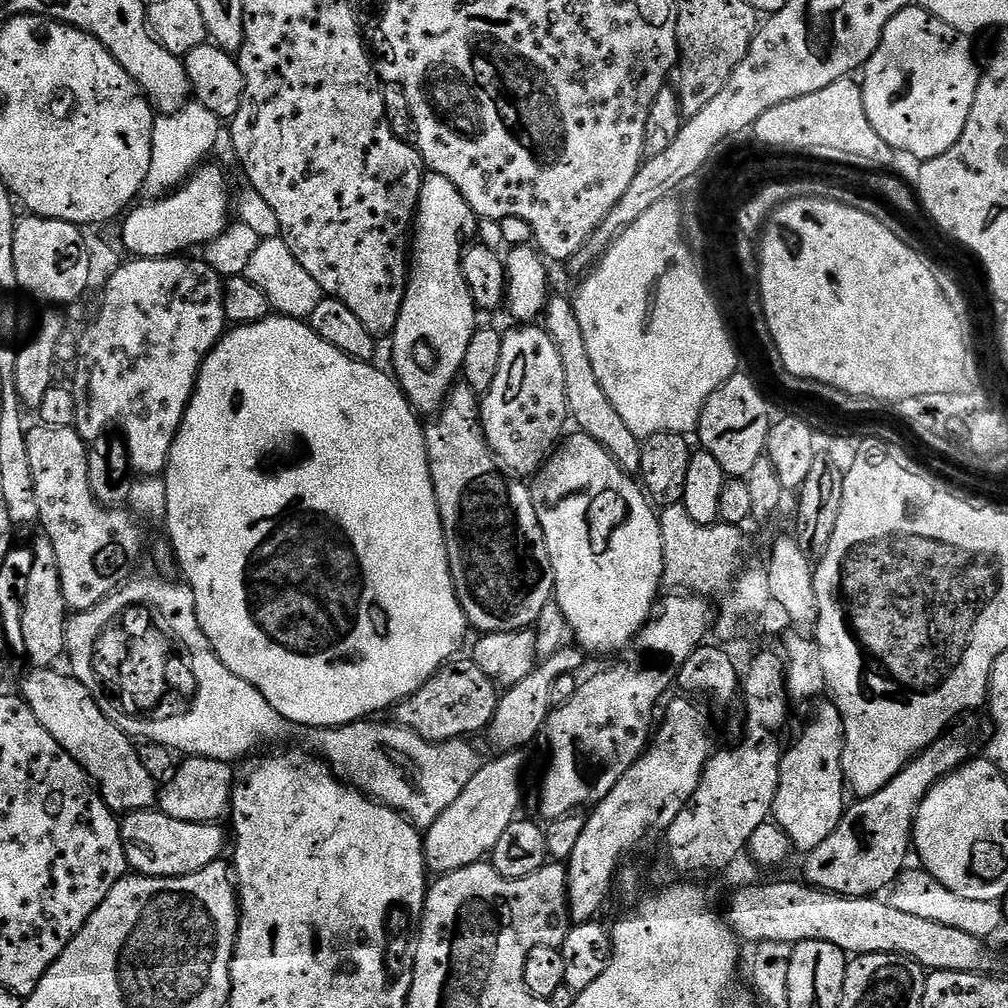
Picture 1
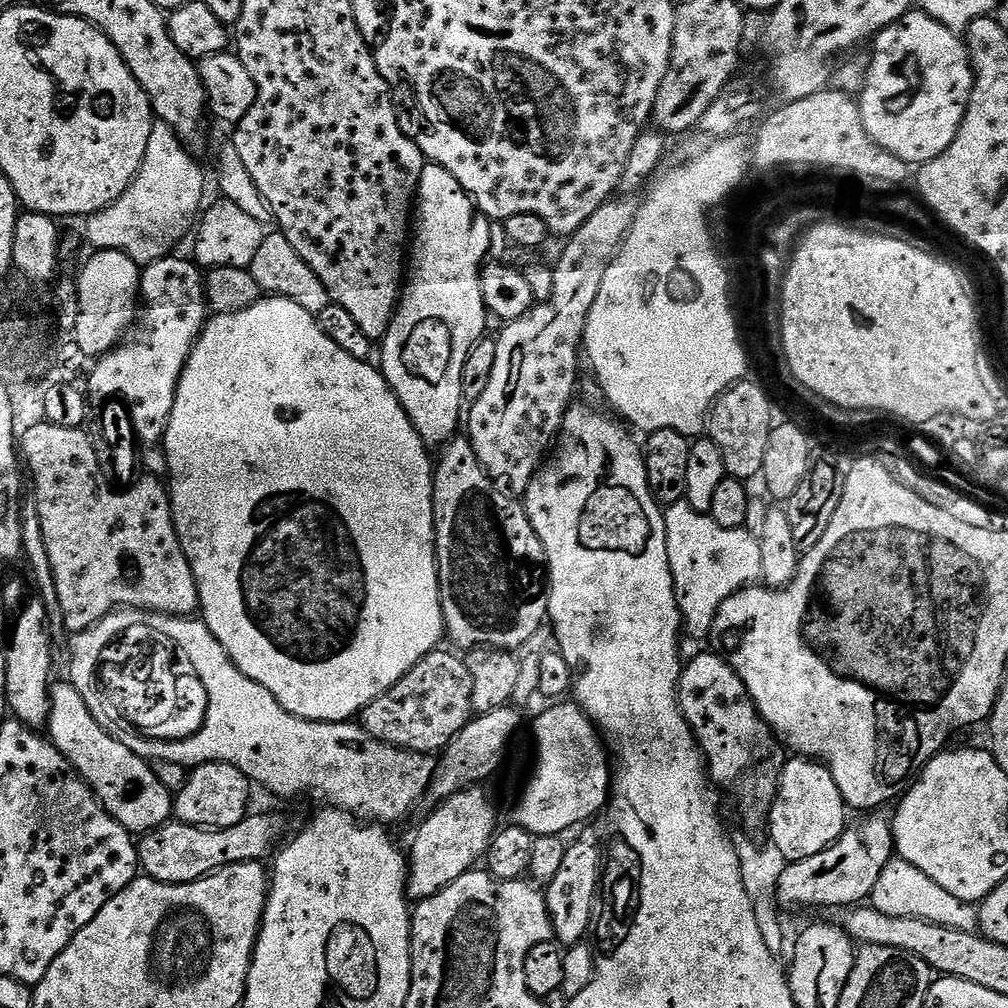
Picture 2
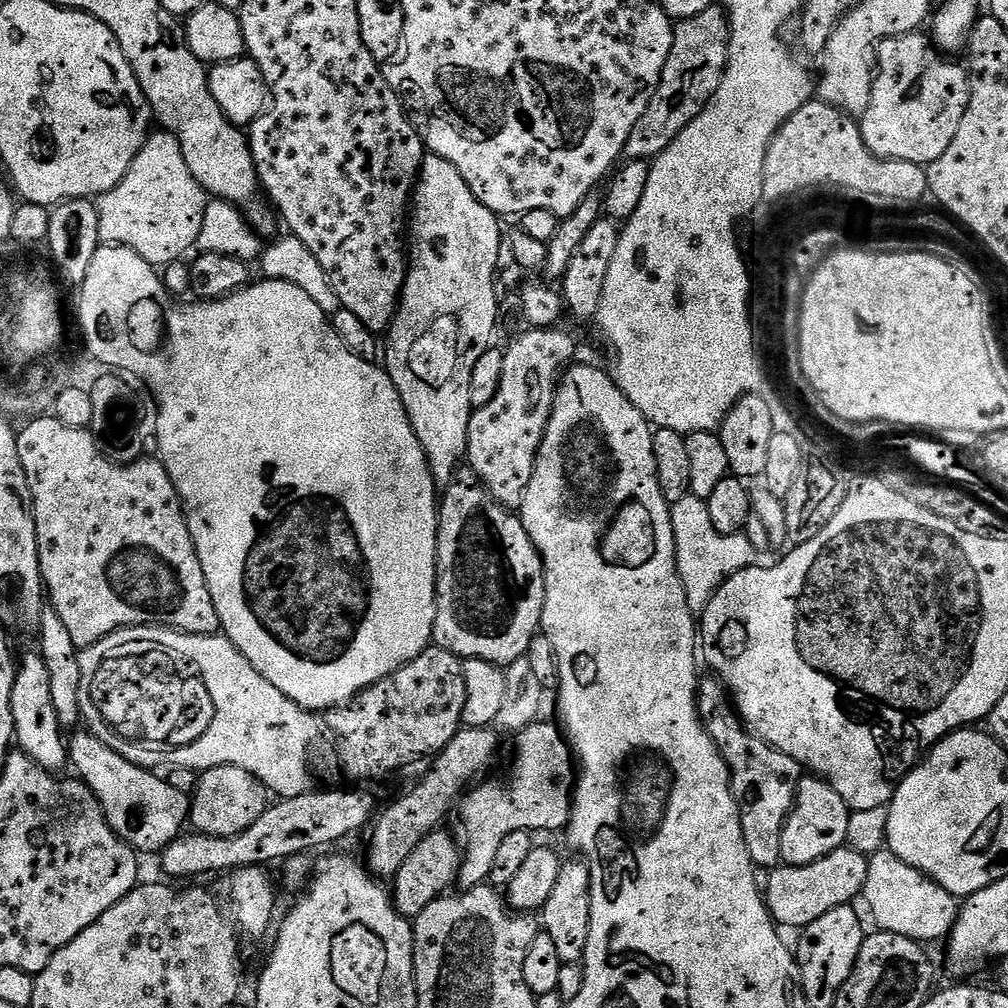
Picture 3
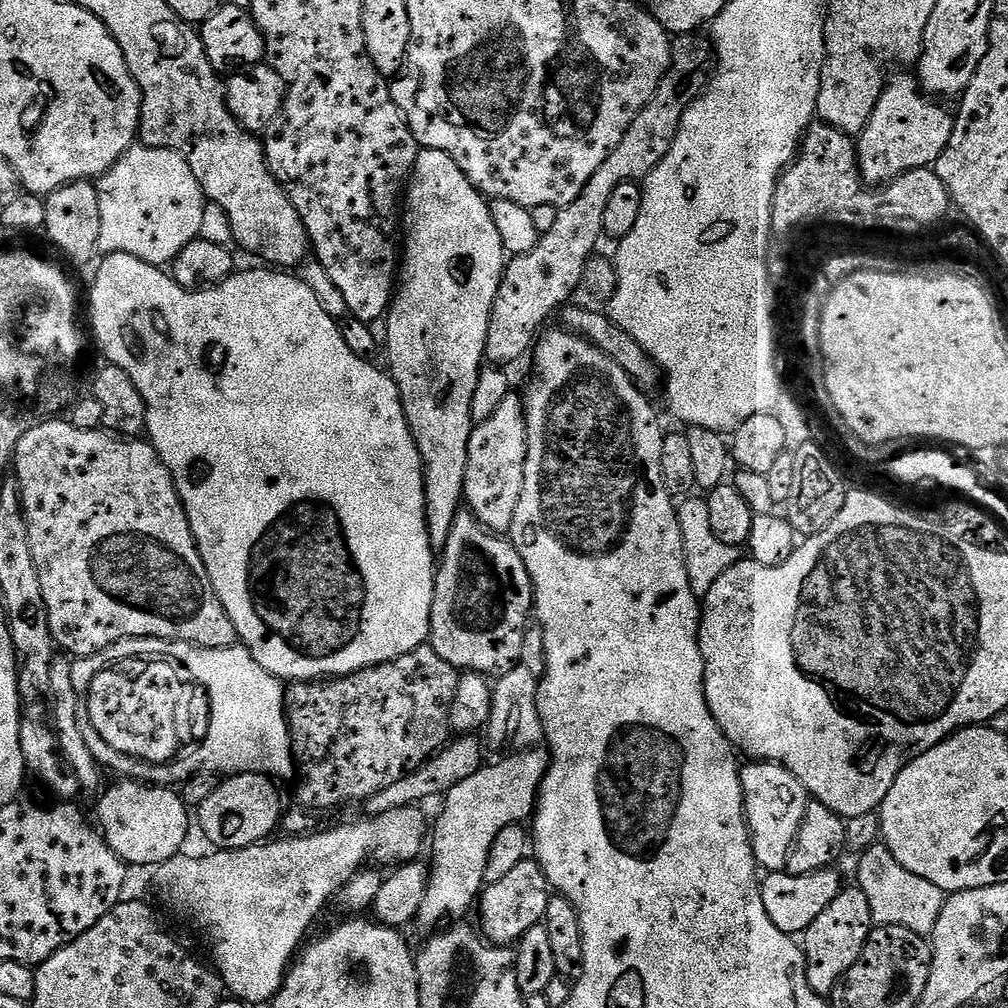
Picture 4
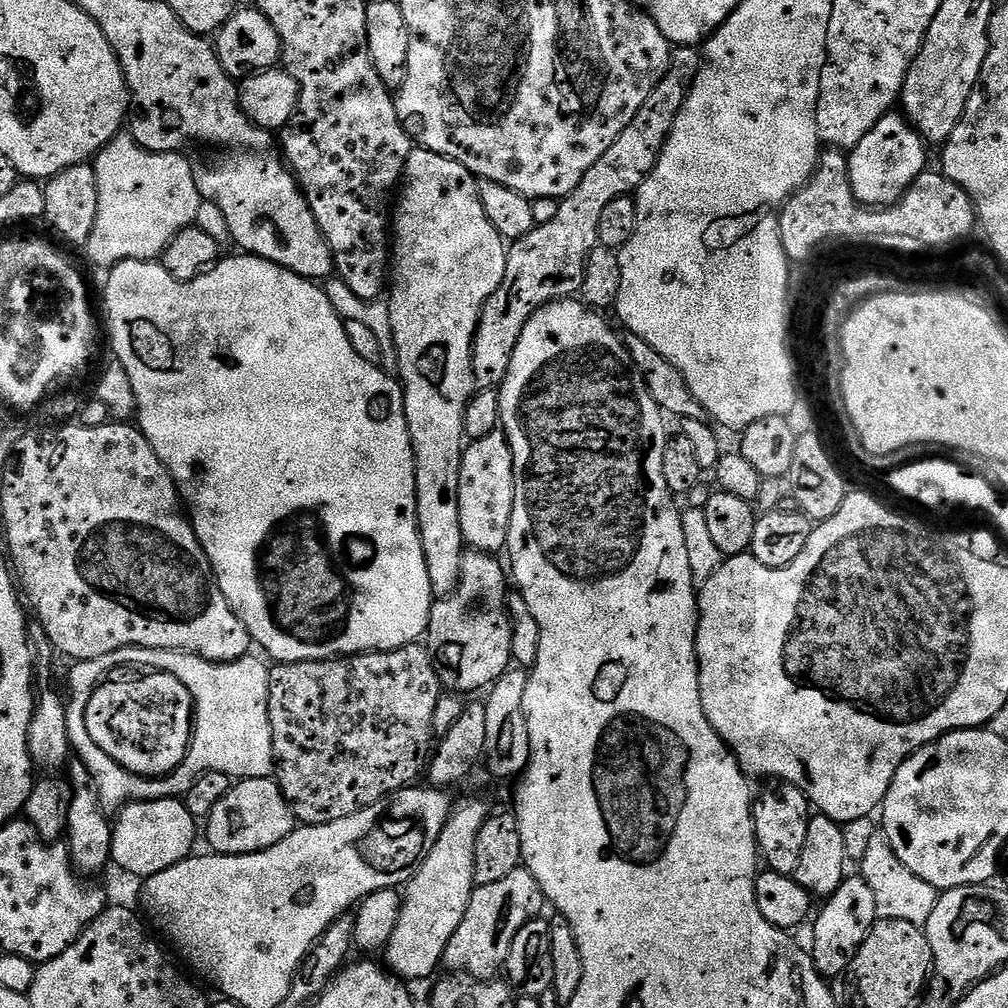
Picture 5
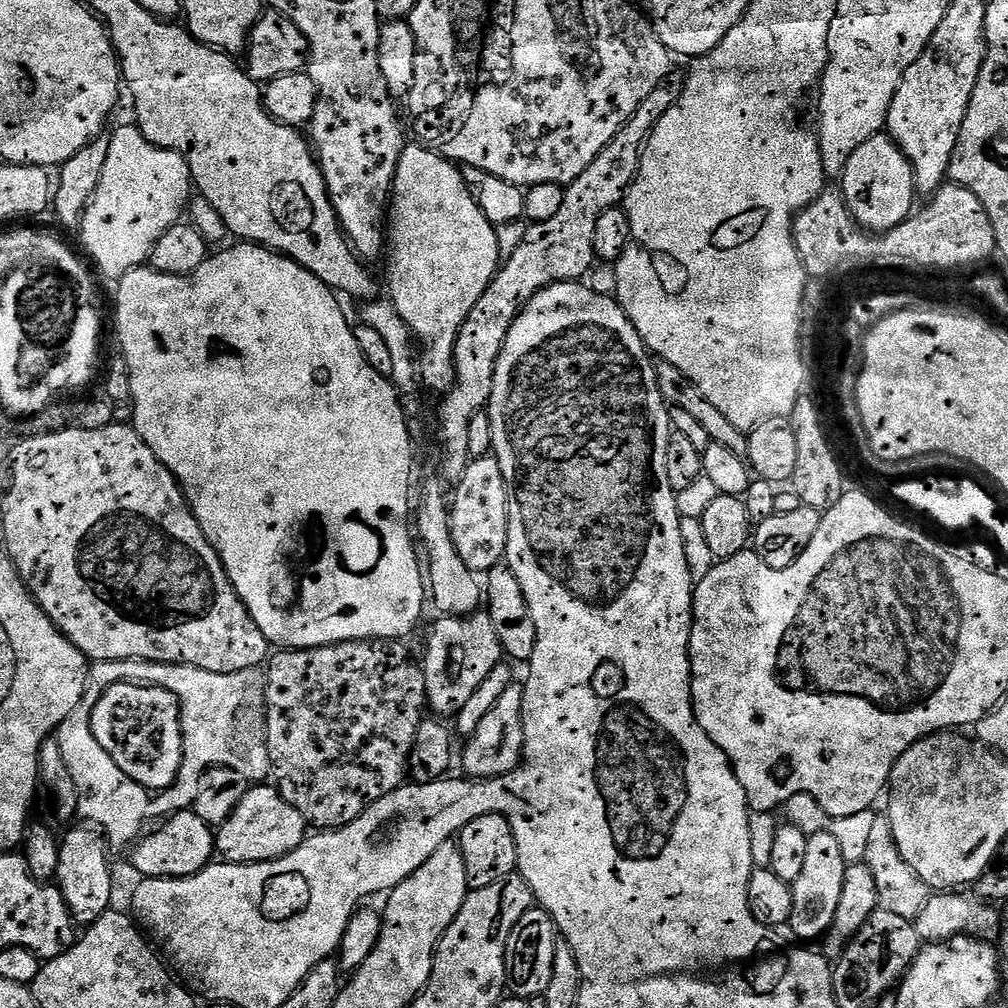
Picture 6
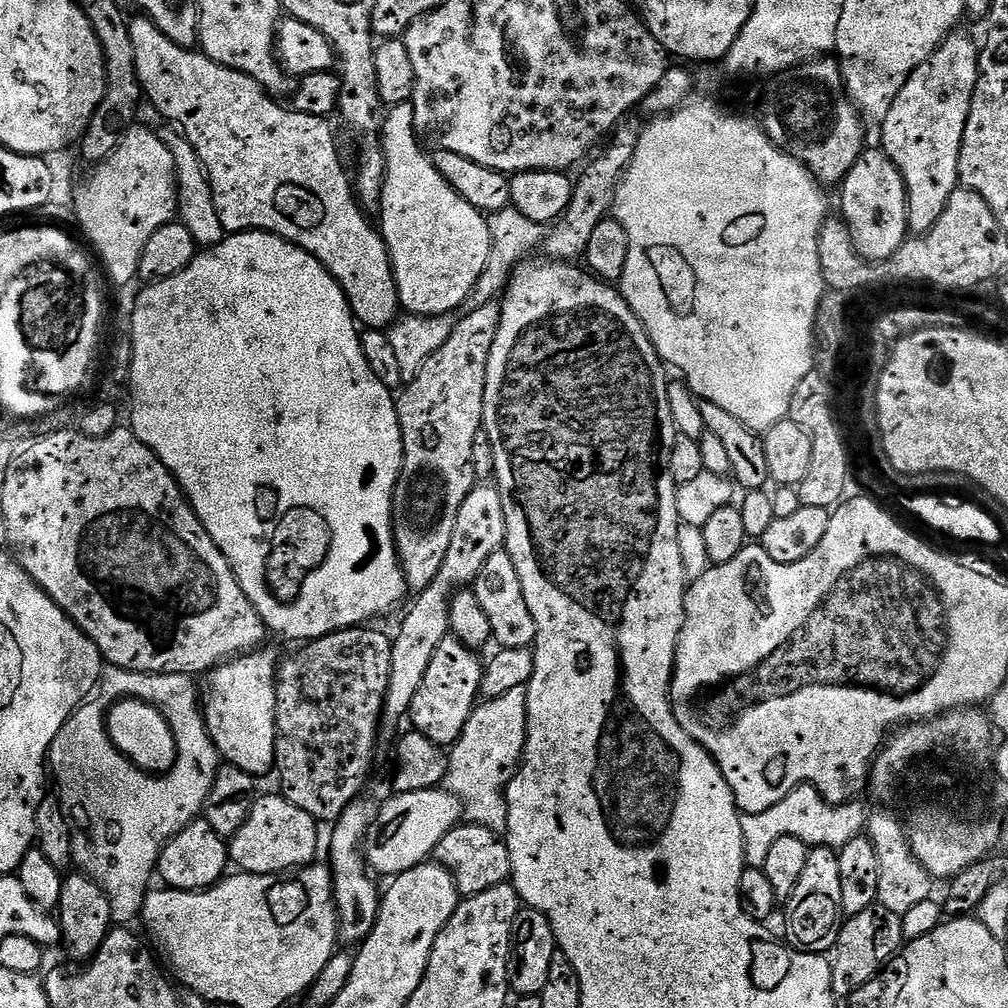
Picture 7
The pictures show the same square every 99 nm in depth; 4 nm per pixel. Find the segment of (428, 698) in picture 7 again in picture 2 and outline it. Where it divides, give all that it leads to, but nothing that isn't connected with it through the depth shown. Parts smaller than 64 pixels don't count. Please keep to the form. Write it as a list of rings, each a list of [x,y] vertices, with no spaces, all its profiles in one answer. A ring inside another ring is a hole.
[[[453,438],[443,445],[439,452],[440,457],[438,455],[435,457],[432,474],[432,501],[436,515],[436,569],[440,575],[440,601],[442,602],[444,631],[447,639],[449,641],[452,639],[457,644],[455,647],[460,650],[469,648],[523,649],[526,638],[530,638],[530,634],[534,634],[534,630],[545,627],[548,620],[548,555],[544,549],[544,543],[538,538],[523,503],[517,497],[505,492],[504,489],[497,488],[496,483],[486,474],[486,470],[474,454],[471,440]]]

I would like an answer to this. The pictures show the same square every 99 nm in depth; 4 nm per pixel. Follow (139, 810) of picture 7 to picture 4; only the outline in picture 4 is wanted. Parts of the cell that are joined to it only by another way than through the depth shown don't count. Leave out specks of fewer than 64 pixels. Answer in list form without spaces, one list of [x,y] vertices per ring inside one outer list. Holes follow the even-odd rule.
[[[130,638],[93,656],[73,659],[72,677],[74,691],[80,699],[78,730],[82,734],[82,739],[86,746],[90,746],[90,754],[94,754],[101,769],[109,773],[117,772],[117,777],[139,780],[153,786],[180,786],[184,781],[202,772],[223,774],[225,777],[235,776],[237,772],[253,772],[271,776],[280,782],[293,775],[292,735],[288,733],[288,718],[284,711],[285,685],[262,666],[258,666],[254,654],[250,654],[250,650],[239,642],[231,648],[200,648],[185,640]],[[143,651],[151,651],[158,658],[163,652],[180,652],[176,664],[188,676],[192,675],[189,677],[208,692],[209,732],[204,740],[191,749],[193,752],[189,756],[181,755],[165,764],[150,764],[114,750],[114,747],[108,745],[95,732],[88,717],[88,691],[84,689],[84,684],[91,686],[95,676],[100,673],[100,664],[104,664],[108,656],[122,656],[126,662],[132,662],[136,659],[134,653]]]

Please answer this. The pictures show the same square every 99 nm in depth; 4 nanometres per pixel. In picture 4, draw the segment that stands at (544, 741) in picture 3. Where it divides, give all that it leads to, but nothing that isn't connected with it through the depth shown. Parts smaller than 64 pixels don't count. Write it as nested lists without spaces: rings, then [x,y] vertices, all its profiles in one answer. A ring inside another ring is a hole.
[[[540,746],[505,755],[497,759],[500,760],[497,764],[485,763],[474,774],[470,774],[466,782],[458,782],[458,786],[454,786],[454,790],[443,797],[444,809],[436,820],[436,829],[430,832],[432,862],[428,889],[415,919],[417,925],[436,930],[453,918],[467,917],[464,915],[468,907],[477,903],[485,887],[486,858],[490,858],[490,846],[494,846],[494,838],[498,838],[506,826],[524,824],[533,819],[549,759],[549,753]]]

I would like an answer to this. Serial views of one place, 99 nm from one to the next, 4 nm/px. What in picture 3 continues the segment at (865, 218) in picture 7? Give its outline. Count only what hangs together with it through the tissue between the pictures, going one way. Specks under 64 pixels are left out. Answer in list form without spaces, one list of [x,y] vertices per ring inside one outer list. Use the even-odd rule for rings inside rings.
[[[920,30],[895,36],[879,44],[876,49],[876,71],[872,77],[870,106],[866,106],[863,116],[858,120],[862,138],[875,156],[882,160],[901,160],[927,166],[946,154],[946,146],[954,142],[962,114],[966,114],[970,87],[969,69],[952,60],[955,59],[949,58],[933,44],[931,35]]]

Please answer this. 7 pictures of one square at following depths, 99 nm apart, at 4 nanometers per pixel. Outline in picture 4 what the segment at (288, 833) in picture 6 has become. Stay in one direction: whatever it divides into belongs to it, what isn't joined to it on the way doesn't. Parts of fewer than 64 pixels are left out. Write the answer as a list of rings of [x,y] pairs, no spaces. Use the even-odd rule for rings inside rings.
[[[237,772],[235,776],[221,779],[214,794],[202,802],[198,810],[200,828],[216,850],[248,848],[251,844],[263,844],[282,824],[282,807],[277,781],[271,776],[253,772]]]

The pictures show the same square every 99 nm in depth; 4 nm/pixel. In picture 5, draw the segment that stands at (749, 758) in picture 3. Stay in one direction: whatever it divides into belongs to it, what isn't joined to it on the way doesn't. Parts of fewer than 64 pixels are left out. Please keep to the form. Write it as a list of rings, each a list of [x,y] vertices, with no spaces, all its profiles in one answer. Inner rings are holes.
[[[772,782],[764,793],[755,797],[752,820],[756,824],[756,847],[771,871],[783,876],[795,877],[802,846],[806,846],[806,830],[810,819],[808,797],[795,784]]]

